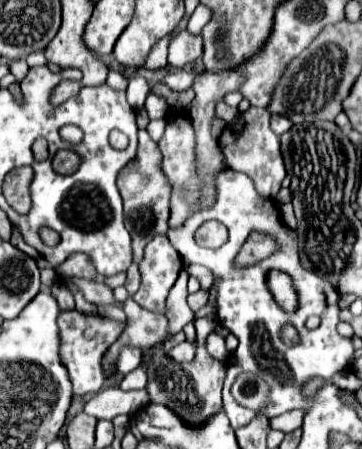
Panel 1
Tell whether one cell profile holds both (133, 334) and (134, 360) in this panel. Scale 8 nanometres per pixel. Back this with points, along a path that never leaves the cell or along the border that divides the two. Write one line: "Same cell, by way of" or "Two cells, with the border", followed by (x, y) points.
Two cells, with the border (113, 376), (113, 373), (115, 371), (115, 359), (117, 359), (120, 348), (123, 345), (130, 345), (135, 346), (139, 349), (143, 349)

